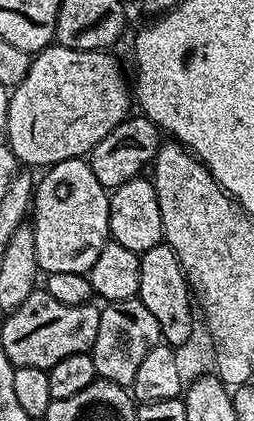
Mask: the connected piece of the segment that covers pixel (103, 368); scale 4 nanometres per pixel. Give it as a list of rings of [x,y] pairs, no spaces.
[[[140,299],[108,302],[101,309],[99,335],[95,335],[95,343],[91,350],[98,378],[116,385],[132,386],[147,351],[160,344],[162,340],[159,323],[155,323],[155,315],[151,315],[147,307],[143,307]]]

